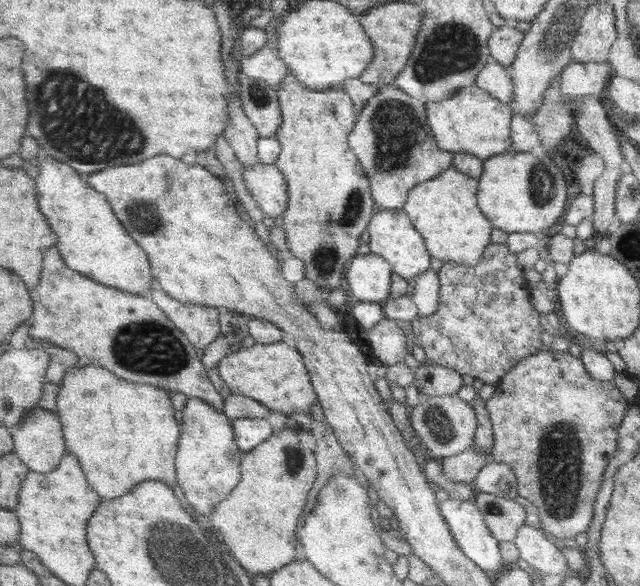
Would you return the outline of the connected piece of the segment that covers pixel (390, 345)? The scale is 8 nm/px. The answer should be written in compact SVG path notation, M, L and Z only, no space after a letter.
M384 317L375 327L367 332L366 340L379 360L385 366L404 361L407 338L396 321Z

